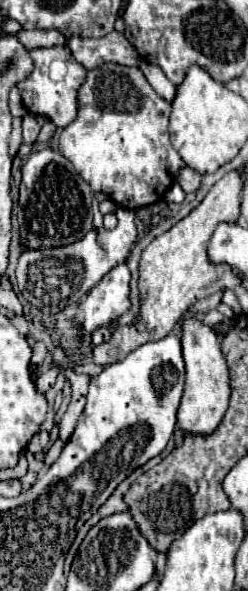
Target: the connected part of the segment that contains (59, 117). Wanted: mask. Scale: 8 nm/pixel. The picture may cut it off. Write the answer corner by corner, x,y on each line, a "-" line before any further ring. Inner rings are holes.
66,45
64,47
50,47
50,49
32,49
30,55
34,59
34,71
28,79
18,83
22,101
32,115
40,115
40,117
52,121
58,129
64,129
78,115
78,87
82,87
82,83
86,81
86,69
72,57
72,53
-
56,59
66,63
66,75
62,81
50,79
50,63

